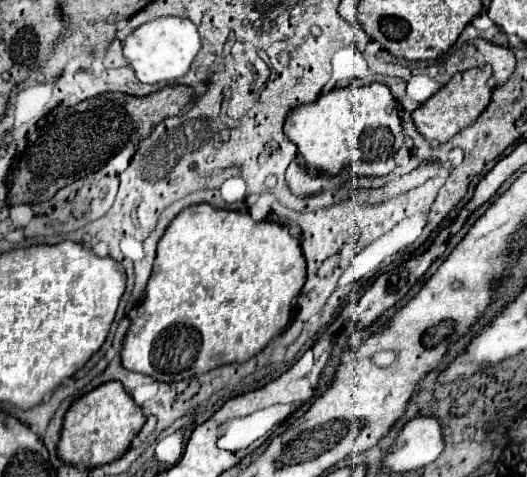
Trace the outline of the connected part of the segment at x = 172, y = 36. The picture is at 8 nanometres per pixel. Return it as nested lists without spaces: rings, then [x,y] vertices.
[[[166,16],[156,18],[140,28],[136,28],[126,40],[124,40],[124,56],[134,70],[136,78],[144,84],[172,84],[178,78],[182,78],[190,66],[196,54],[200,52],[200,34],[196,30],[196,24],[188,18],[180,16]]]

